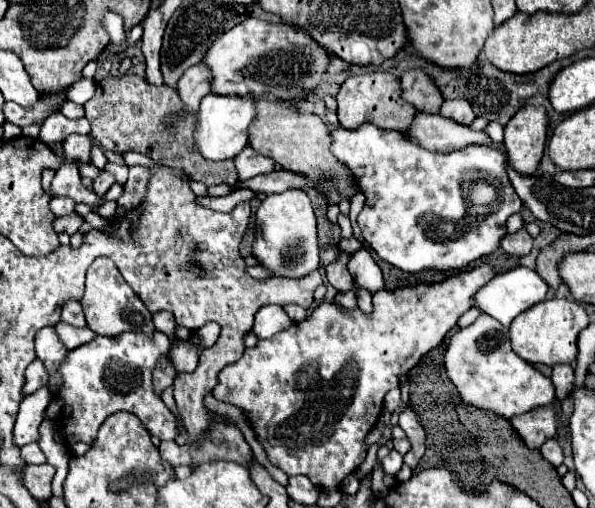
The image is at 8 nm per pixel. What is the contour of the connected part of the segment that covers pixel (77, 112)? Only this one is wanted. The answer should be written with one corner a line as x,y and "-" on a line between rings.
66,100
66,104
62,106
62,114
66,118
82,118
84,116
84,106
78,106
78,104

